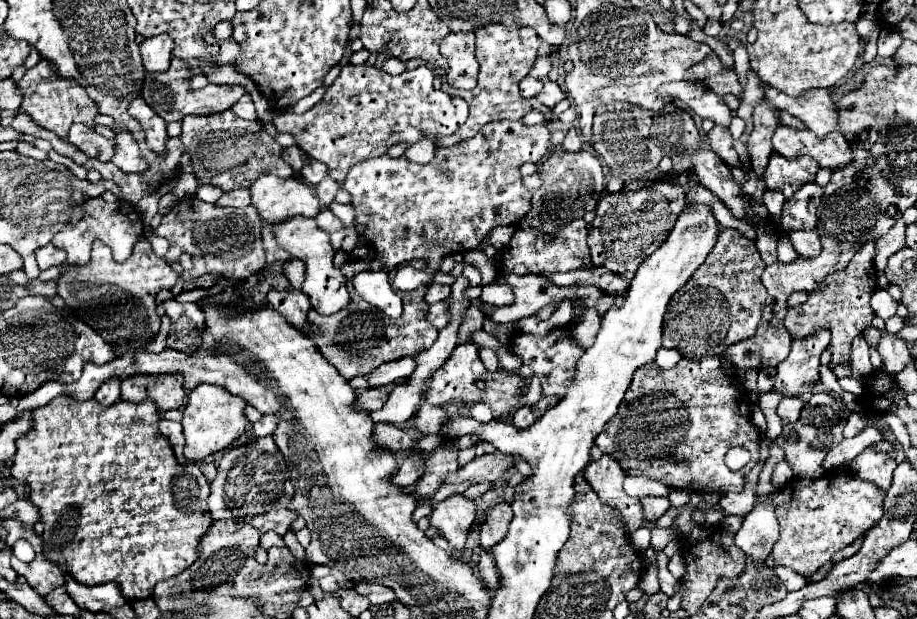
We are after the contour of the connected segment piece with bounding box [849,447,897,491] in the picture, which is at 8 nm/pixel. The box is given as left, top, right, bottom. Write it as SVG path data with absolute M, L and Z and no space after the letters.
M867 447L849 463L849 467L853 467L853 473L859 479L877 485L881 491L887 491L891 487L891 477L897 463L893 459L887 459L883 453L875 453Z

